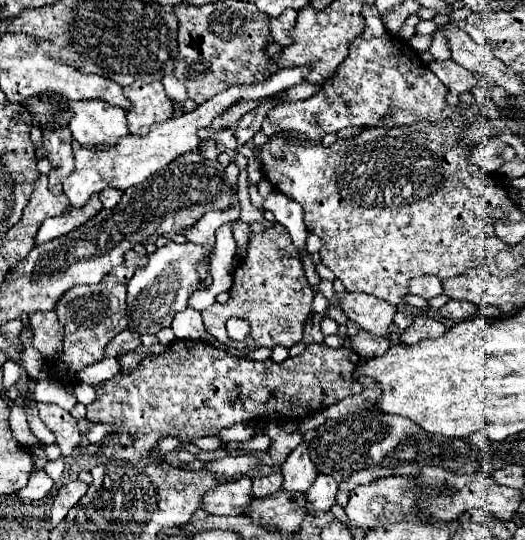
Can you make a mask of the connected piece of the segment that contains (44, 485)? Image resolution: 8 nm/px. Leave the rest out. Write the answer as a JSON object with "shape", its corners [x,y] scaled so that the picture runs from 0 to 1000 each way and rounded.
{"shape":[[[63,870],[51,900],[40,904],[32,915],[44,926],[78,926],[82,919],[93,915],[97,904],[101,904],[101,889],[90,881],[90,874],[86,870]]]}

